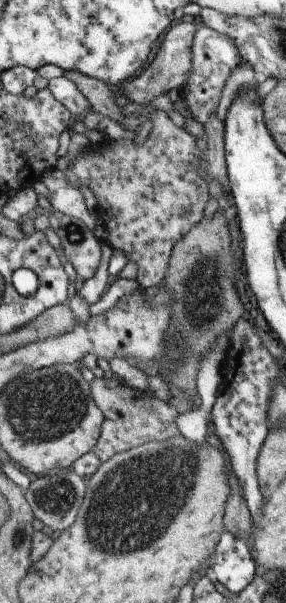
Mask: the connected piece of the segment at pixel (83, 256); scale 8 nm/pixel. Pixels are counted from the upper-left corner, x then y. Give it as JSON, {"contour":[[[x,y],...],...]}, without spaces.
{"contour":[[[55,212],[54,230],[60,238],[60,253],[66,257],[82,280],[94,276],[100,264],[101,244],[79,218]]]}

